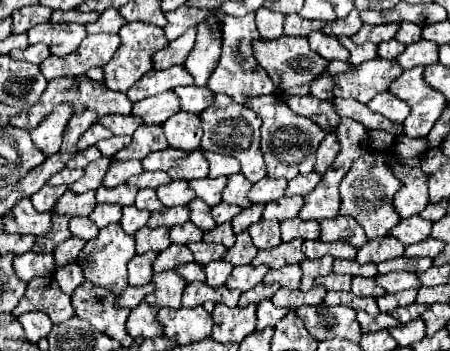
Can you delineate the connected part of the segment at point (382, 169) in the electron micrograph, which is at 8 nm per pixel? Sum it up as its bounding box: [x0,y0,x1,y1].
[341,151,401,239]

